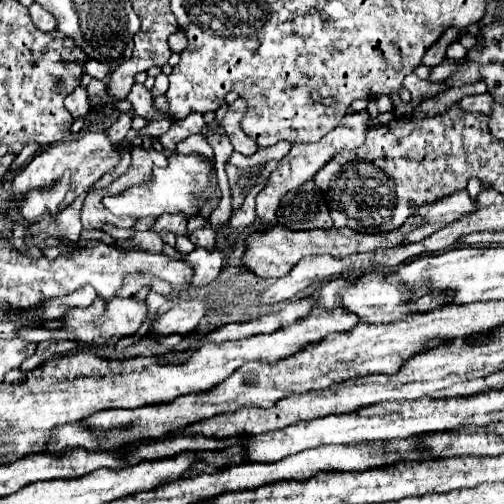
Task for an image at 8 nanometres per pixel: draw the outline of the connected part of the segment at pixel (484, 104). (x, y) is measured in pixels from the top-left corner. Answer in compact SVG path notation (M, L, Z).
M484 93L484 95L472 95L472 97L464 97L460 103L462 103L462 107L464 107L466 111L478 111L478 113L490 115L492 105L496 103L496 99L492 99L492 95L490 95L490 93Z

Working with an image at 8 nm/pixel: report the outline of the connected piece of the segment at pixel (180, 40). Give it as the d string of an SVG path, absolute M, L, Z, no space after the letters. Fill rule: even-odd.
M178 29L176 33L172 33L172 37L170 37L170 49L172 51L176 51L176 53L182 53L184 49L186 49L186 33L182 31L182 29Z

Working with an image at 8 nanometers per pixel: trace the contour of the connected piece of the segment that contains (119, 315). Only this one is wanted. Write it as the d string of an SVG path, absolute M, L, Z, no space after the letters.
M132 297L128 299L112 299L108 303L104 303L102 299L96 299L92 305L88 307L72 307L70 311L66 311L66 315L60 317L62 321L62 331L70 331L70 333L80 332L80 338L82 342L86 340L98 340L98 341L86 341L88 345L104 345L106 341L104 339L120 339L122 337L130 337L138 331L138 327L142 325L146 317L146 305L144 303L138 303L134 301Z

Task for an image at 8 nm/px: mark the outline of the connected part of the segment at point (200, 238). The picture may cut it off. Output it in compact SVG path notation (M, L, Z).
M194 229L188 239L196 245L196 247L204 247L208 251L214 249L214 229Z

